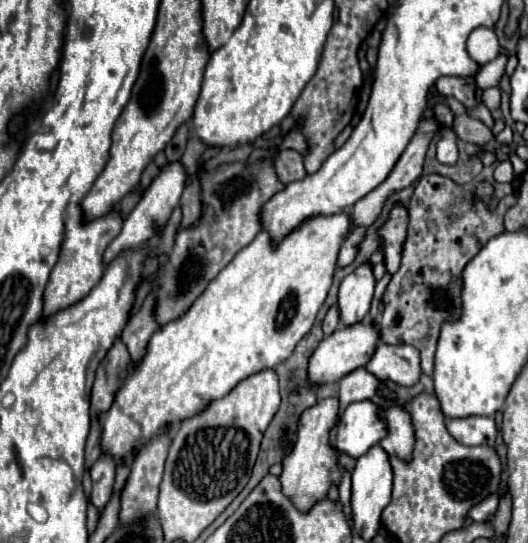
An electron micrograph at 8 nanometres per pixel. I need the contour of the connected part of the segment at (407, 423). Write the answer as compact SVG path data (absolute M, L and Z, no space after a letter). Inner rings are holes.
M403 405L385 407L381 413L387 419L389 435L381 441L381 447L403 461L411 461L413 447L415 447L415 431L411 423L411 415Z

